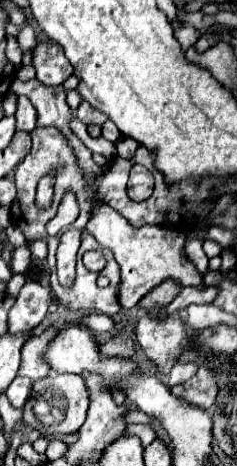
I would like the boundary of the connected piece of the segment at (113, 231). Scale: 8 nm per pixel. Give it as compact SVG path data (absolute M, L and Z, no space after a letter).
M93 201L89 233L95 235L103 247L113 251L115 261L121 267L121 285L117 299L121 301L123 309L133 309L145 293L149 293L155 285L163 283L169 277L179 281L183 287L203 285L201 273L191 261L185 261L181 255L181 249L185 245L185 235L181 231L167 231L161 225L143 225L137 229L129 221L125 221L125 217L121 217L121 213L117 213L113 207L105 205L103 201Z

